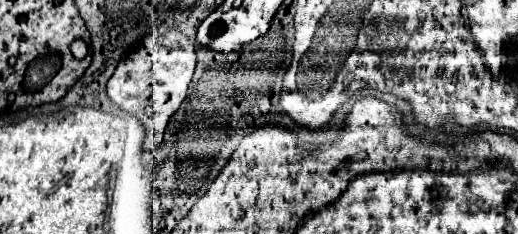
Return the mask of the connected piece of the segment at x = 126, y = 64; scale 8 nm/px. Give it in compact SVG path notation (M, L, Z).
M180 32L148 36L142 48L128 54L116 66L108 82L108 96L120 110L134 114L142 122L144 152L152 152L162 144L168 120L188 96L194 66L196 66L196 44Z

